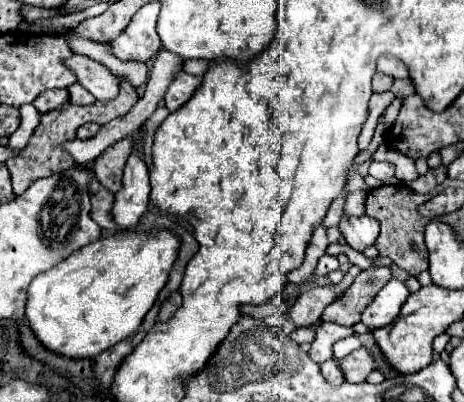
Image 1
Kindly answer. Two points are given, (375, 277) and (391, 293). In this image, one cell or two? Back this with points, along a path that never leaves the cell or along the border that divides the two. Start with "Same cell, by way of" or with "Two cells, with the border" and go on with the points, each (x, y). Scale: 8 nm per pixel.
Two cells, with the border (361, 321), (362, 312), (374, 301), (378, 292), (393, 277)

